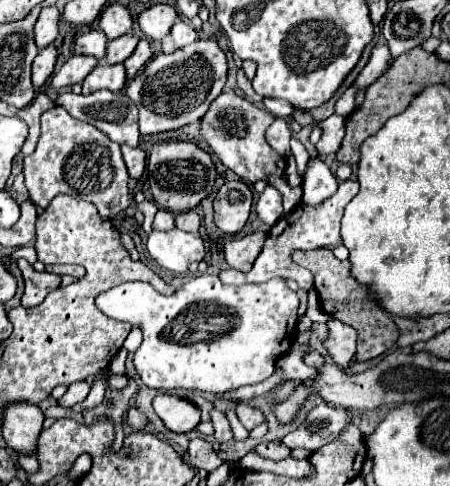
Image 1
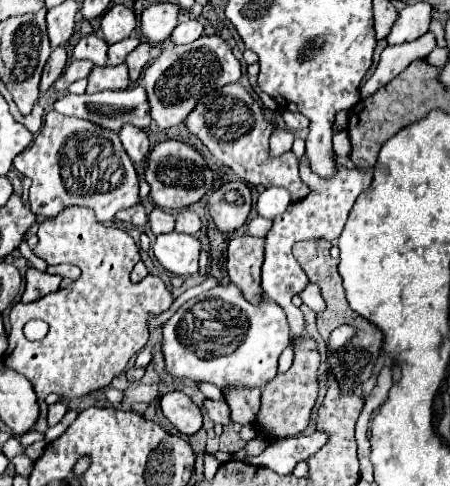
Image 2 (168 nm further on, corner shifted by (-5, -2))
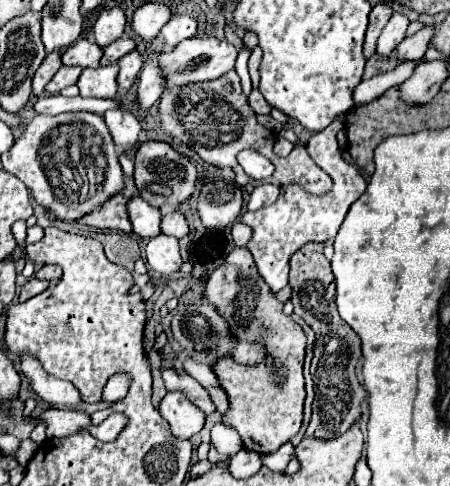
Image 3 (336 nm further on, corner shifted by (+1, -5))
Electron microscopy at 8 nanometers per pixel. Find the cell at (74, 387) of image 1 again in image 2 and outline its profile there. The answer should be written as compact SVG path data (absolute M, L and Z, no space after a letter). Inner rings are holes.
M62 403L50 405L48 407L48 427L54 427L56 423L60 423L62 417L64 417L64 413L66 413L66 405L62 405Z

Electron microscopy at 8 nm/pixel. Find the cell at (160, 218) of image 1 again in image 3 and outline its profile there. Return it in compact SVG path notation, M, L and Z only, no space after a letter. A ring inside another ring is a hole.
M130 198L128 214L130 214L132 226L134 226L134 234L138 234L140 238L154 238L160 234L162 214L158 208L150 206L142 198Z

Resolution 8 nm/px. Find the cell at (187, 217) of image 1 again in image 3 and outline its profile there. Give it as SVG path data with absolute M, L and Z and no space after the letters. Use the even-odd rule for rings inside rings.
M174 210L162 218L162 232L168 236L184 238L184 236L188 236L188 222L178 210Z

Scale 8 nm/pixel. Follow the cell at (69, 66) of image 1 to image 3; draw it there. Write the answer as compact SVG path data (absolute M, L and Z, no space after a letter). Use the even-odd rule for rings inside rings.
M62 66L62 68L56 72L56 76L46 84L46 92L48 92L48 94L58 94L62 88L76 84L80 72L82 72L82 70L80 70L78 66L76 66L76 68Z

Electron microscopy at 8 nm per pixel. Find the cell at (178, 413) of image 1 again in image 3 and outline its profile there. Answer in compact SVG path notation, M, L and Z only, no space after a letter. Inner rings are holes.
M168 392L162 398L158 412L170 424L172 434L180 440L198 434L206 420L204 412L196 408L186 396L182 396L182 392Z

